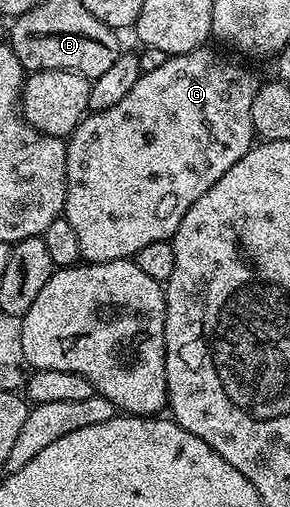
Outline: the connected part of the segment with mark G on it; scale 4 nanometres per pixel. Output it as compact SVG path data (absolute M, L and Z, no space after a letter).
M205 45L190 53L170 55L158 69L143 72L138 81L134 81L134 89L130 89L130 93L126 93L126 97L118 101L118 105L110 105L110 109L85 115L67 140L66 201L62 217L70 221L74 233L78 233L81 260L90 263L109 263L115 259L132 259L138 253L138 249L154 245L154 241L171 240L178 225L182 225L182 217L186 217L186 209L190 209L190 205L194 205L194 201L198 201L198 197L206 194L210 185L214 185L214 181L218 181L218 177L222 177L222 173L226 173L230 165L234 165L234 161L238 161L254 146L250 105L254 105L258 79L255 79L246 68L231 63L226 56L219 55L210 48L211 46Z

